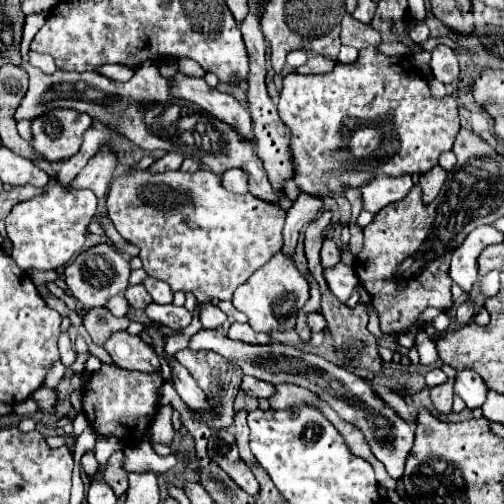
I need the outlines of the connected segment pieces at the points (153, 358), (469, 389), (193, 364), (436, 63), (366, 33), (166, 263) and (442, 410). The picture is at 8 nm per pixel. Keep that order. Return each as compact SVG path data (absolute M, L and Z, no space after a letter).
M115 332L105 342L105 350L111 354L113 362L117 362L125 370L153 372L161 366L155 350L147 342L143 342L141 336L131 336L127 332Z
M471 368L457 370L455 394L467 404L467 408L471 408L471 410L481 408L481 404L485 402L487 392L489 392L489 388L481 380L481 376L475 374L475 370L471 370Z
M189 348L185 350L179 350L175 354L175 360L185 366L189 370L189 374L195 378L195 382L201 386L201 390L207 394L207 400L213 404L217 416L205 416L205 414L199 414L211 428L219 430L219 428L229 428L233 424L233 400L241 388L241 380L243 380L243 372L237 364L225 360L223 356L215 354L215 352L209 352L209 350L199 350L199 352L193 352Z
M439 44L433 52L431 52L431 70L435 80L443 82L443 84L451 84L453 80L459 78L459 64L455 58L455 52L445 46Z
M349 12L343 14L339 38L341 38L341 44L353 46L357 50L363 50L367 46L381 44L381 32L375 30L371 24L361 24Z
M201 168L201 170L193 172L193 174L191 174L191 172L179 172L179 170L175 170L175 172L163 172L163 174L147 174L147 172L143 172L143 170L137 170L137 172L131 174L131 176L129 176L129 174L127 174L127 176L121 176L119 180L113 180L113 182L111 182L111 188L109 188L109 192L107 192L107 216L109 216L109 220L113 222L113 226L117 228L117 232L119 232L127 242L131 242L131 244L135 244L135 246L141 248L139 258L143 260L143 270L145 270L151 278L167 282L173 292L175 292L175 290L193 292L195 298L197 298L197 302L215 300L215 298L217 298L217 300L231 300L235 288L241 286L241 284L245 284L245 282L249 280L249 276L251 276L257 268L261 268L263 264L267 264L267 262L271 260L271 256L279 252L279 248L281 248L281 228L283 228L283 224L285 224L285 210L283 210L279 204L265 202L265 200L255 198L255 196L251 196L251 194L249 194L249 196L241 196L241 194L233 194L233 192L225 190L223 184L221 184L221 176L215 174L215 172L211 172L211 170L207 170L207 168L205 168L205 170Z
M447 380L445 384L431 388L429 396L439 414L449 414L451 404L453 404L453 380Z

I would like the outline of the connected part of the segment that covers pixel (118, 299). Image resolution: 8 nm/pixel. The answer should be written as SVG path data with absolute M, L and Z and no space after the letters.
M113 296L113 300L109 300L109 304L105 308L109 308L113 316L121 316L121 318L129 316L129 310L131 310L129 302L123 296Z

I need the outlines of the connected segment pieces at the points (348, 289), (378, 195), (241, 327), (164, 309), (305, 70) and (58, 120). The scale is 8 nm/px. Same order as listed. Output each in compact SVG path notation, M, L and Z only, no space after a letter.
M337 264L337 266L325 268L323 274L325 274L325 280L327 280L329 290L331 290L341 302L345 302L345 300L351 296L355 284L359 282L355 270L353 270L351 266L345 266L345 264Z
M405 174L401 178L391 176L377 176L367 186L361 188L363 192L363 208L369 212L379 212L385 204L401 200L413 188L411 176Z
M231 324L229 328L229 338L233 340L241 340L241 342L249 342L249 344L269 344L269 334L263 332L255 332L249 324Z
M151 302L145 312L147 312L147 316L149 316L155 324L161 322L163 326L169 326L169 328L173 328L173 330L181 330L181 328L189 326L191 320L193 320L193 314L191 314L187 308L177 308L177 306L173 306L173 304L161 306L161 304Z
M311 56L303 66L296 71L300 74L329 74L335 66L333 58L325 58L325 56Z
M53 108L31 120L31 146L49 162L67 160L81 146L81 136L89 124L93 124L89 114L71 108Z

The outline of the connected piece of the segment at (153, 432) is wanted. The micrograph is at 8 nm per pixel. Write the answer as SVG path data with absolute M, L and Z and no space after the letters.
M171 404L159 408L157 416L153 418L151 422L151 428L149 428L149 440L153 444L165 444L165 446L171 446L173 444L173 436L175 436L175 430L173 430L173 424L171 424Z

